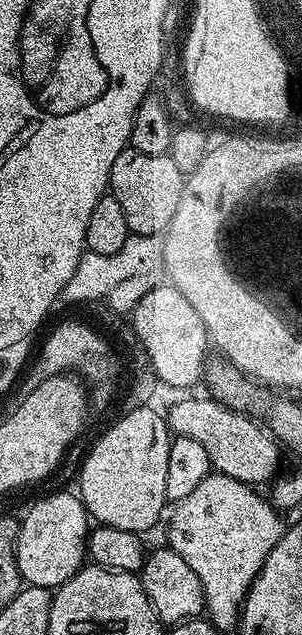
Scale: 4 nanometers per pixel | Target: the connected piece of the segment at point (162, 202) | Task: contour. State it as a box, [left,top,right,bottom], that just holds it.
[108,147,186,237]

